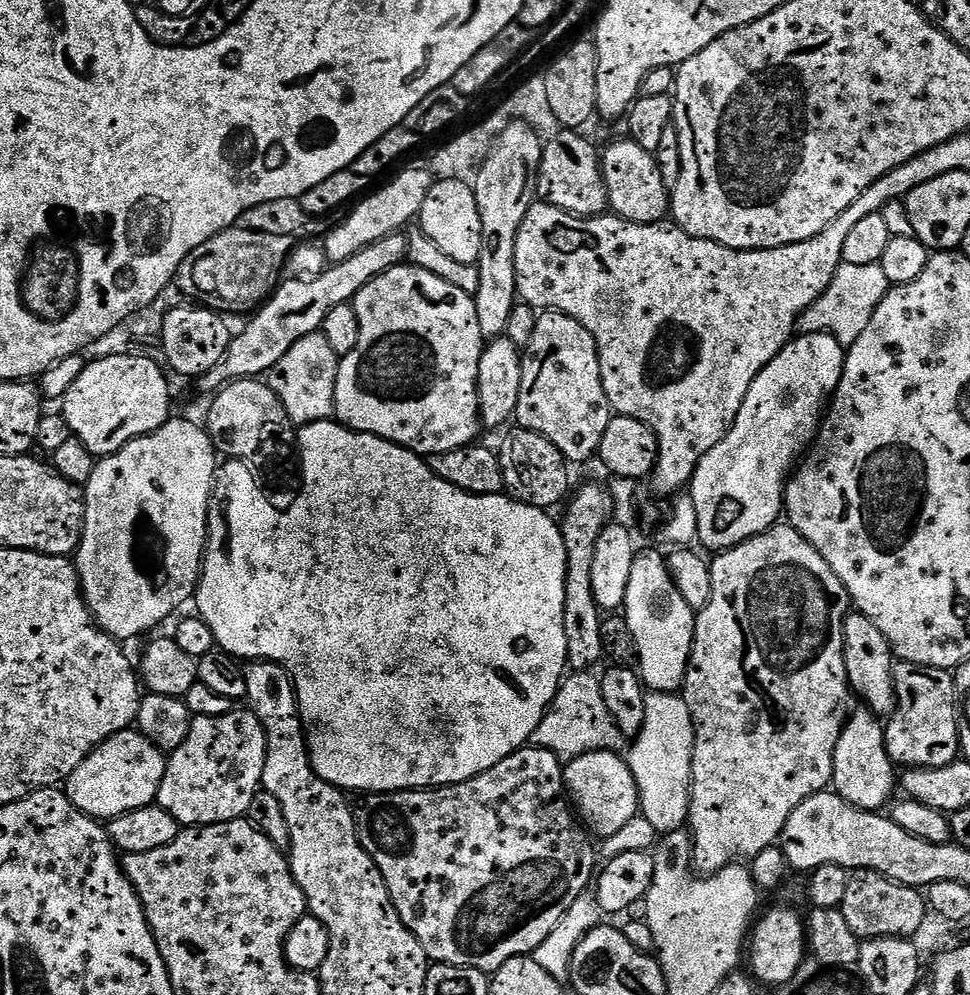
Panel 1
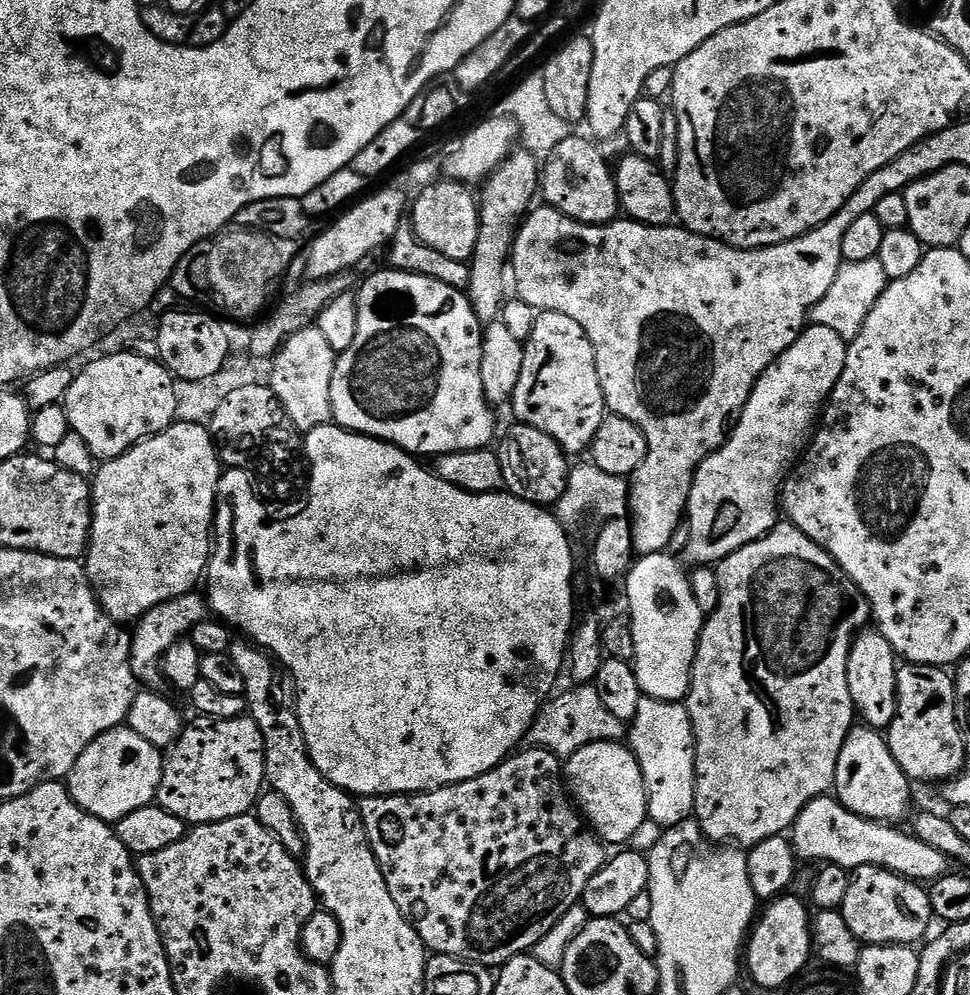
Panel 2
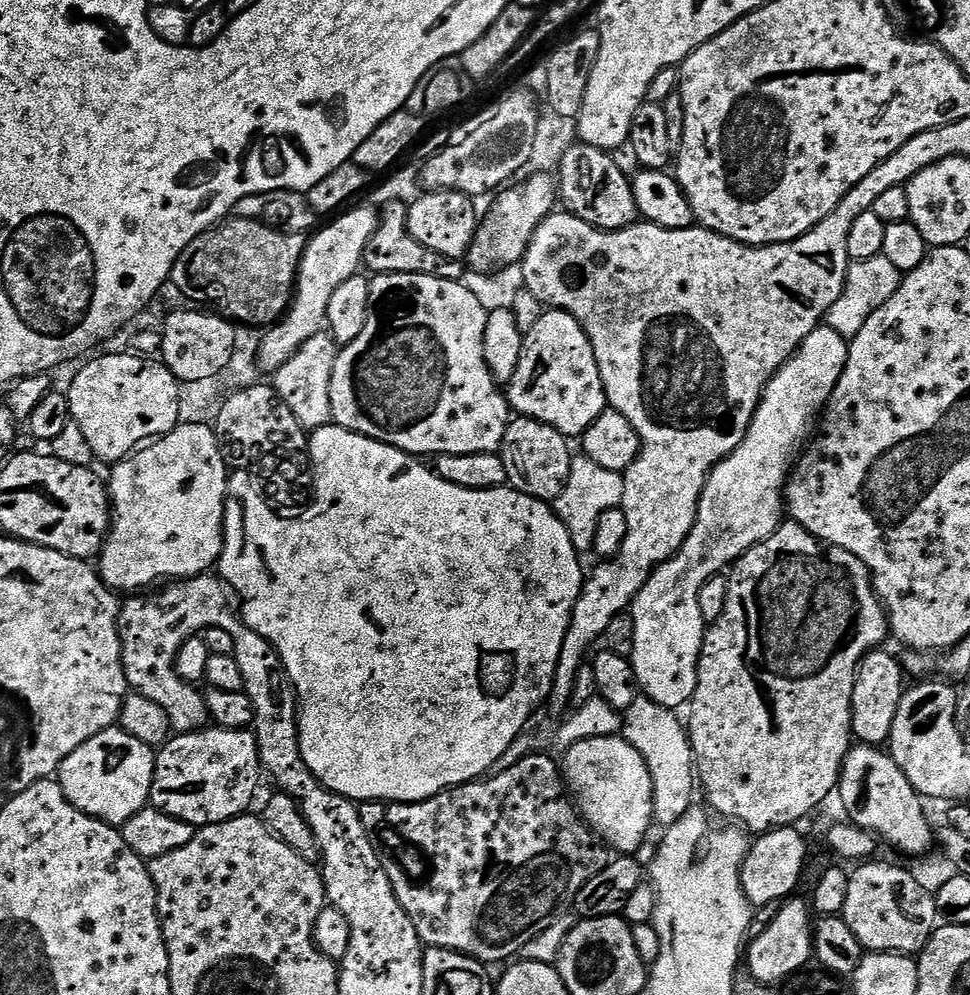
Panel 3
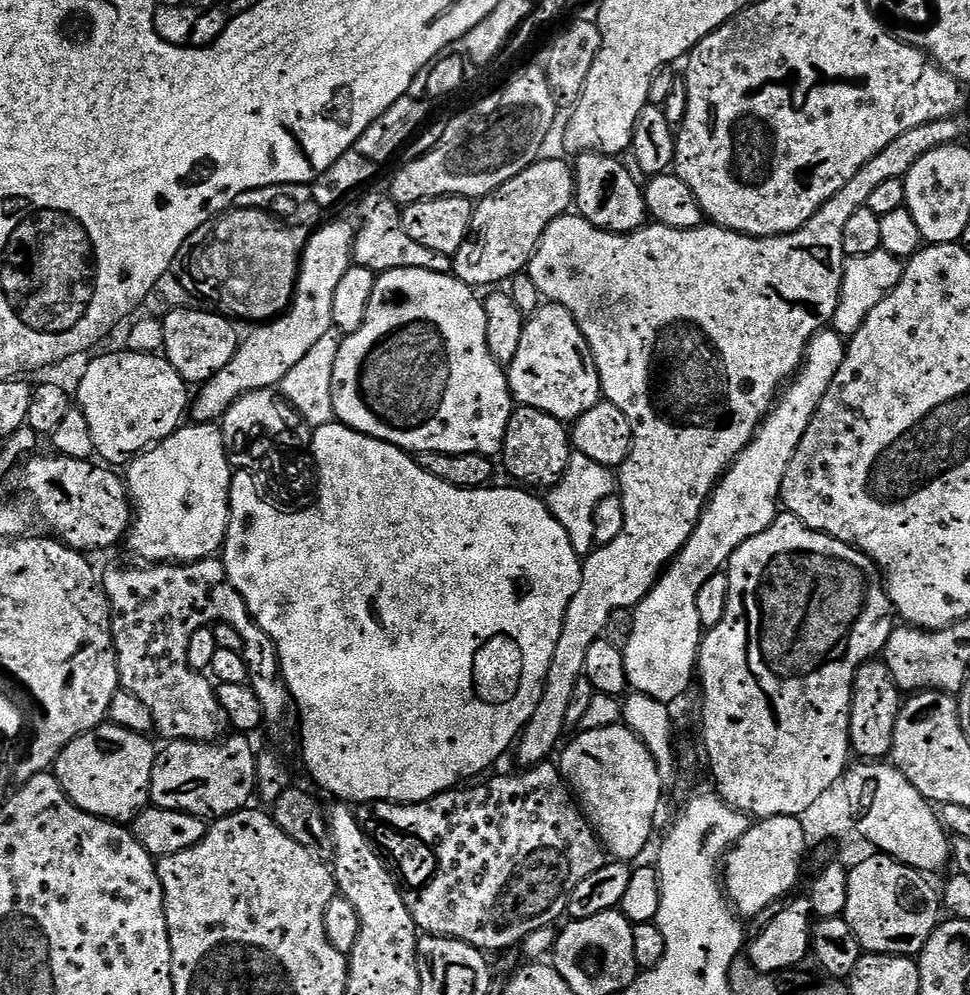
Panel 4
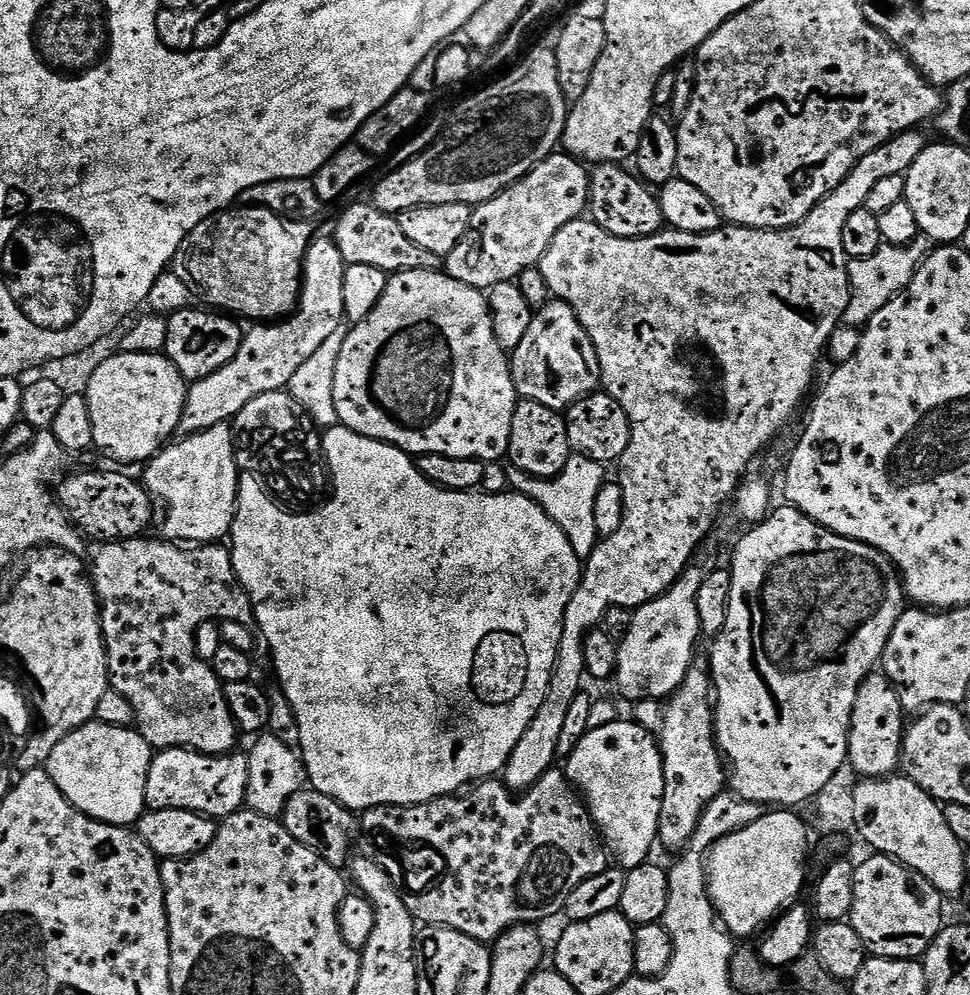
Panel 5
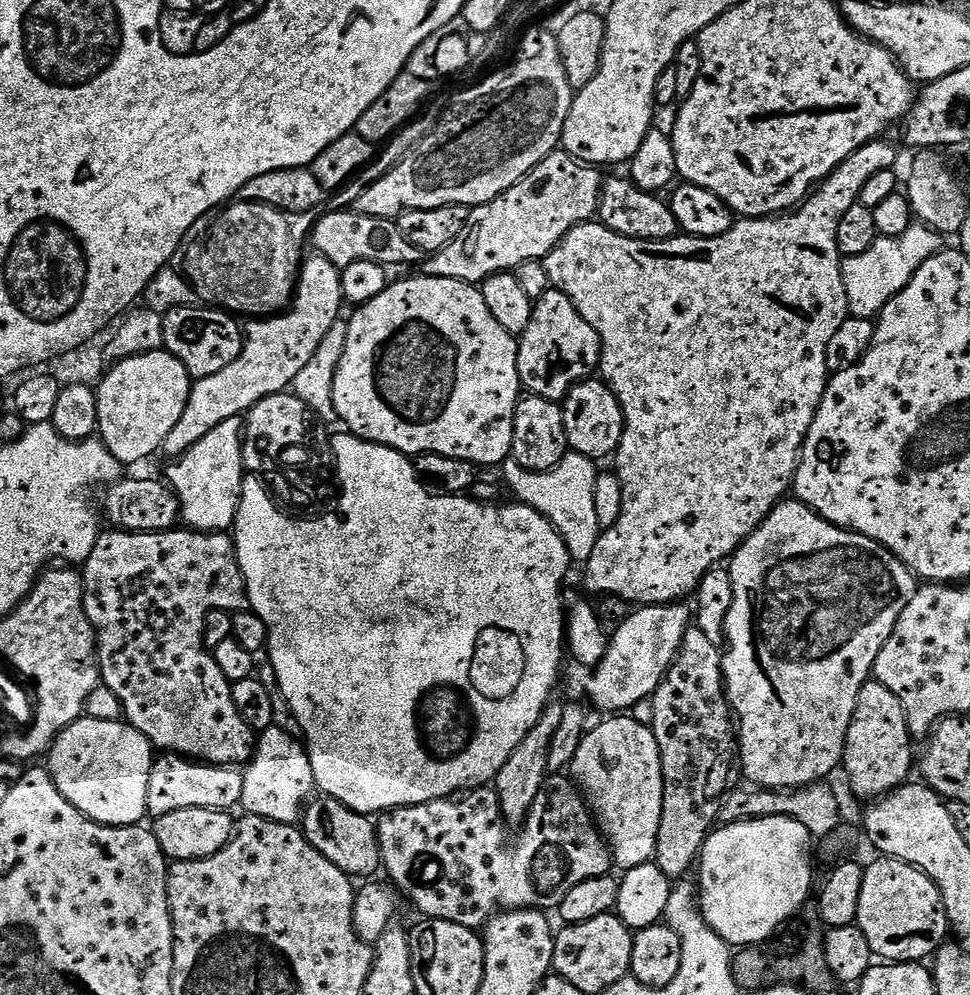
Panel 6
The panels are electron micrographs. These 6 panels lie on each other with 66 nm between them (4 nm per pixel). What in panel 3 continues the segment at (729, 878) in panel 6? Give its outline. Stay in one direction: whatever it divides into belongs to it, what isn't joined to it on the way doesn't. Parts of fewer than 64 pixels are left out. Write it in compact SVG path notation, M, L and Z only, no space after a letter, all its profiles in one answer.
M796 826L773 828L771 832L757 835L751 841L748 856L740 871L742 890L753 906L772 904L791 897L792 892L802 884L804 866L809 859L810 851L804 845L804 836Z

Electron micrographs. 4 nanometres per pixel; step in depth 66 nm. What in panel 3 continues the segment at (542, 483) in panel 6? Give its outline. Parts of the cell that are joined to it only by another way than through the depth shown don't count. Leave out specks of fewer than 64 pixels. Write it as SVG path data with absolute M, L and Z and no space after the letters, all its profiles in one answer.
M576 454L572 457L570 466L570 478L554 501L556 517L566 526L570 538L574 542L576 551L581 554L592 552L592 535L598 526L598 518L606 514L606 510L618 508L624 502L624 477L614 470L606 470L598 466L590 457Z

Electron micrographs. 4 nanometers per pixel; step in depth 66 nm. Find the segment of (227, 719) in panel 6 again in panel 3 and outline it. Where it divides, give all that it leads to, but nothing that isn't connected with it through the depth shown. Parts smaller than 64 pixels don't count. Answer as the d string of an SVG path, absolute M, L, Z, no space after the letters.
M216 574L191 576L189 580L169 583L160 590L160 593L152 590L147 595L133 595L129 599L132 601L123 605L119 622L124 673L131 691L141 692L152 702L158 702L158 706L170 714L173 733L194 732L207 725L208 707L203 693L178 674L177 654L190 637L203 633L208 627L224 626L219 615L232 613L232 594Z

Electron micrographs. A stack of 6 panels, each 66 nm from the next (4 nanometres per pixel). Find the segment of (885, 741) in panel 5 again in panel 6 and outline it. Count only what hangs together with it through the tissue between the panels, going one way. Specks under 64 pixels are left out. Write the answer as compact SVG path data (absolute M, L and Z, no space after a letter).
M869 678L858 690L854 718L848 727L844 743L842 766L850 774L850 786L861 801L872 802L899 788L914 772L914 741L908 733L902 702L874 678Z

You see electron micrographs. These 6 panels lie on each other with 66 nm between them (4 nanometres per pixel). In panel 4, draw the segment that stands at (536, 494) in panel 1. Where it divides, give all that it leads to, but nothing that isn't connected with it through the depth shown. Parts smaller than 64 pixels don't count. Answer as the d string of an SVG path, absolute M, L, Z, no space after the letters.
M523 406L513 411L510 422L506 426L502 453L504 468L516 479L513 481L532 490L540 490L536 488L551 490L560 481L562 474L566 474L573 451L570 428L565 421L554 418L542 410Z

